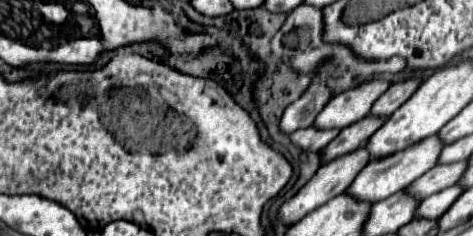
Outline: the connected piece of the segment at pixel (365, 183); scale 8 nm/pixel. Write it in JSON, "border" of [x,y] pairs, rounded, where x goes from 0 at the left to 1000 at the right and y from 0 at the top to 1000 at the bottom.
{"border":[[[911,572],[903,589],[890,589],[890,606],[877,606],[873,623],[860,623],[852,640],[839,640],[831,657],[818,657],[810,674],[789,674],[742,775],[742,792],[734,801],[746,835],[767,843],[767,852],[784,852],[797,860],[848,801],[856,801],[860,784],[869,784],[877,758],[886,758],[894,733],[903,733],[907,716],[915,716],[928,682],[928,657],[937,640],[941,606],[928,589],[928,572]]]}

